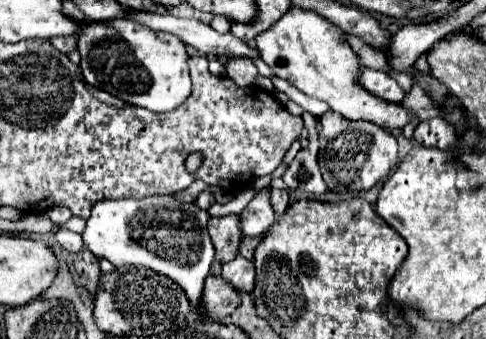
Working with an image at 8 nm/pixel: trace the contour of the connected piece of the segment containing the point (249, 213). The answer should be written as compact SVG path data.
M261 190L239 214L241 232L245 238L255 238L267 232L267 228L275 222L275 212L269 204L269 190Z

